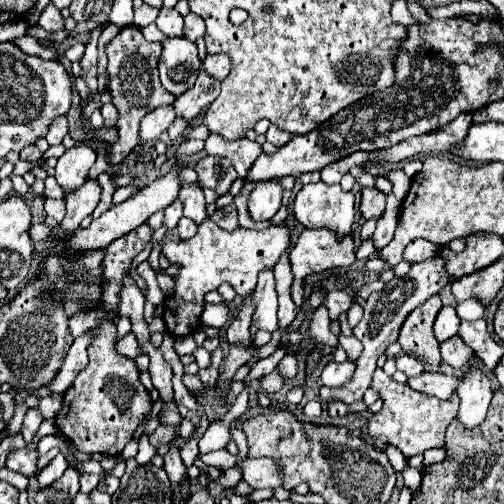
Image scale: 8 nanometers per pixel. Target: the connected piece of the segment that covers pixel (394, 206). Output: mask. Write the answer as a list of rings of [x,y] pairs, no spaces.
[[[387,195],[387,209],[381,215],[377,229],[373,233],[373,241],[377,249],[383,249],[393,239],[397,227],[397,215],[399,215],[399,201],[393,195]]]

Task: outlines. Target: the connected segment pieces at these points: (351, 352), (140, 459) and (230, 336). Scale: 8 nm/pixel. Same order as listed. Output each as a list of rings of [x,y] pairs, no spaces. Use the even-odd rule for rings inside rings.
[[[341,335],[339,337],[339,343],[341,343],[341,347],[347,351],[347,357],[351,359],[351,361],[355,361],[359,355],[361,355],[361,343],[353,337],[353,335],[349,335],[349,337],[345,337],[345,335]]]
[[[142,435],[139,439],[138,453],[135,460],[139,465],[145,465],[149,463],[154,455],[156,455],[157,449],[153,448],[149,443],[149,438],[147,435]]]
[[[249,295],[249,297],[245,297],[243,307],[241,307],[239,315],[235,317],[235,321],[227,327],[225,337],[227,337],[229,345],[251,345],[251,331],[249,331],[251,313],[253,313],[253,299]]]

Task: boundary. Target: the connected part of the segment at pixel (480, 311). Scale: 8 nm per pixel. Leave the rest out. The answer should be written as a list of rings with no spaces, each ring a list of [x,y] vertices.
[[[463,301],[463,303],[457,303],[457,315],[459,319],[465,319],[465,321],[475,321],[475,319],[481,319],[485,315],[485,305],[477,305],[477,301]]]

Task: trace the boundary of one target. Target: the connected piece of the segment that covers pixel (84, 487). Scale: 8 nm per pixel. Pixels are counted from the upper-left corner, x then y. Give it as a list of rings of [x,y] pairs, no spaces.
[[[81,473],[81,493],[91,493],[97,483],[99,483],[99,475],[91,475],[91,473]]]

